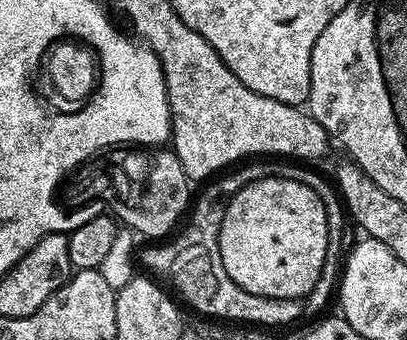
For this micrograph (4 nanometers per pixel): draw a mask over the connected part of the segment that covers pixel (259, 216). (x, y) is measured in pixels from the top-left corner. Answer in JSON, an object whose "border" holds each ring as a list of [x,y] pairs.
{"border":[[[273,175],[244,185],[240,193],[231,197],[224,213],[224,221],[220,221],[220,261],[228,277],[232,277],[240,289],[253,295],[305,300],[316,281],[320,281],[327,253],[326,206],[316,193],[312,193],[312,189],[308,189],[308,185],[300,185],[300,181],[288,181],[284,177]]]}

